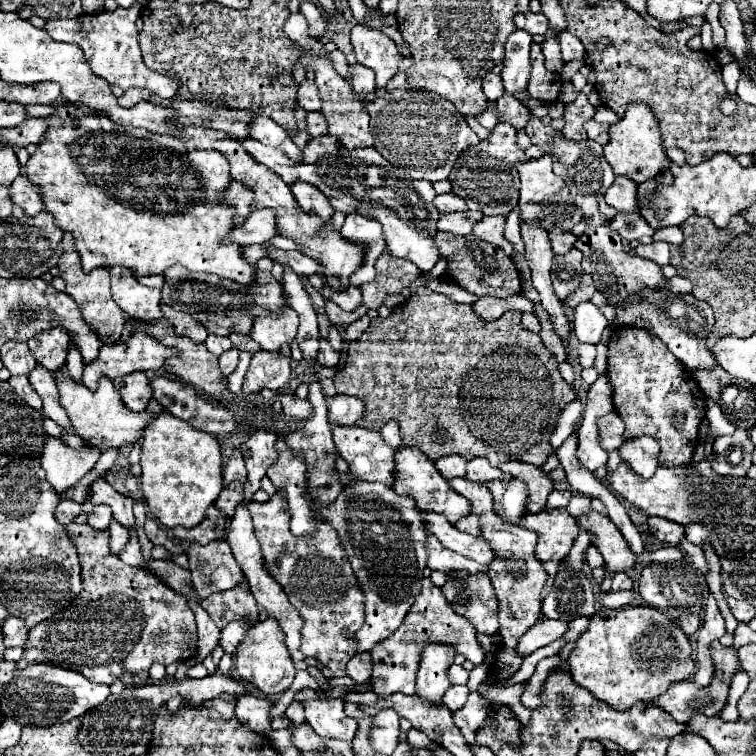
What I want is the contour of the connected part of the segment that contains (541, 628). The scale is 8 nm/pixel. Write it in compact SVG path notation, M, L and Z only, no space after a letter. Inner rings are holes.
M545 619L535 623L535 627L531 627L531 631L527 631L527 635L523 635L523 639L519 639L519 655L531 655L533 651L537 651L539 647L549 645L551 641L563 637L563 633L567 631L567 623L561 619Z

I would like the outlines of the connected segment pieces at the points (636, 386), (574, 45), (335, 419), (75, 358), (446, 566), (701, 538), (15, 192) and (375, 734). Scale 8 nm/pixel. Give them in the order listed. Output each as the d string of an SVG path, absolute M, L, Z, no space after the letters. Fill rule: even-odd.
M619 327L613 331L609 343L607 377L613 383L615 411L625 421L625 439L649 435L661 445L659 463L663 467L677 467L691 463L693 451L699 445L699 425L705 417L705 395L699 385L687 377L683 365L661 339L637 327ZM673 413L685 413L683 429L673 427Z
M563 31L559 37L559 45L561 45L561 55L563 55L563 63L569 63L573 59L581 59L585 55L585 47L583 43L571 35L569 31Z
M335 395L327 397L327 409L331 425L353 425L357 419L361 419L365 405L357 397L349 395Z
M70 337L70 342L72 344L72 347L68 351L68 356L66 360L66 368L68 375L77 383L81 382L83 369L84 369L84 363L82 360L82 356L79 352L79 349L73 342L73 338Z
M435 535L427 537L427 567L431 571L443 571L443 573L449 573L449 571L467 571L471 575L487 573L487 567L477 565L475 561L443 547L439 539L435 539Z
M691 525L691 527L685 527L685 537L695 543L697 547L703 547L705 541L709 541L709 533L701 527L701 525Z
M23 175L11 183L11 201L23 209L27 217L35 217L43 209L43 201L35 185L31 185Z
M391 709L379 711L373 717L371 731L369 731L369 739L371 739L373 749L377 753L391 755L399 743L397 737L399 737L399 715L395 715L395 711L391 711Z

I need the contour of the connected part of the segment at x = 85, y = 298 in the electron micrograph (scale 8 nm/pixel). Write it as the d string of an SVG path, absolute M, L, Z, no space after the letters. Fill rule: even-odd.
M65 251L61 257L59 257L59 277L67 283L67 289L65 293L69 293L75 303L79 305L81 309L81 315L85 319L85 323L99 335L99 339L103 343L115 343L121 333L123 333L123 327L125 327L125 313L123 309L111 299L111 291L109 291L109 285L111 285L111 273L107 267L99 267L95 271L89 271L85 273L81 269L81 259L79 259L79 253L77 251Z

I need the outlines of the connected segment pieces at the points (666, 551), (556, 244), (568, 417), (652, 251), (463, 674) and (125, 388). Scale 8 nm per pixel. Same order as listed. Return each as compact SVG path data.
M661 547L661 549L651 553L651 559L657 563L669 563L669 561L683 559L683 553L677 547Z
M551 227L549 229L549 239L551 239L551 245L553 245L553 253L559 255L559 253L567 253L573 243L577 241L577 237L561 227Z
M575 399L573 403L569 403L563 409L563 415L559 415L559 423L555 425L555 431L551 433L551 447L553 447L553 451L557 451L559 445L563 445L563 441L573 431L577 431L579 423L581 423L581 417L583 417L583 405L581 405L579 399Z
M639 243L639 247L635 249L635 255L643 257L643 259L649 259L657 265L669 265L669 245L667 243Z
M451 665L449 667L451 685L465 685L467 679L469 679L469 671L465 671L461 665Z
M145 373L125 375L123 379L115 379L113 383L115 383L117 391L121 393L125 407L131 411L143 411L143 407L147 407L149 399L153 397L151 383L149 383L149 377Z

